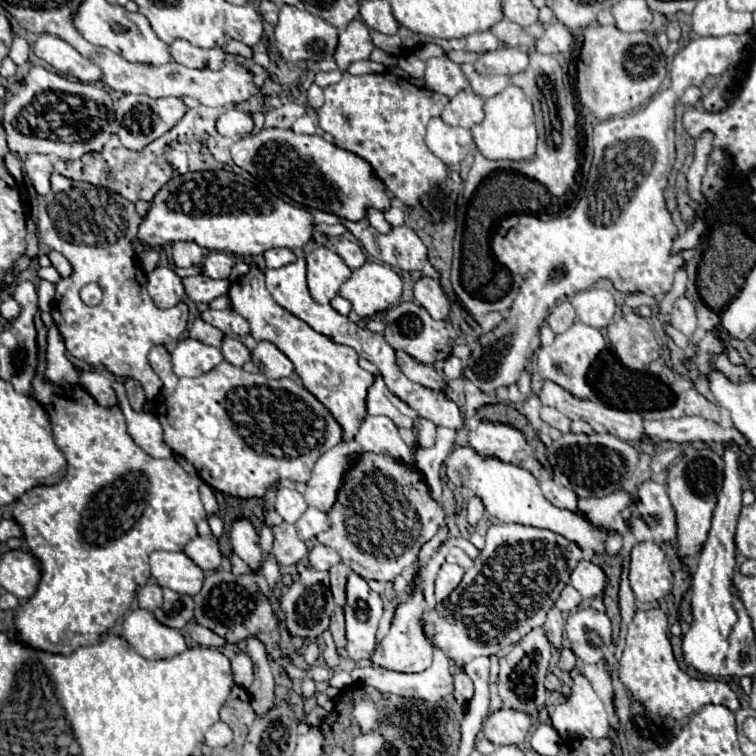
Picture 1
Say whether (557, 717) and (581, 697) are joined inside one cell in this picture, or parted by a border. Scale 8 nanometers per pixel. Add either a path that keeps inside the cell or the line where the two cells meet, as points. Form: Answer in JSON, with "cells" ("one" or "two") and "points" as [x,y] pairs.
{"cells":"one","points":[[577,718]]}

